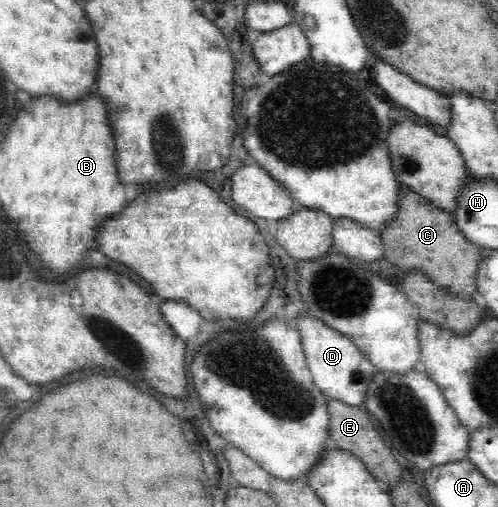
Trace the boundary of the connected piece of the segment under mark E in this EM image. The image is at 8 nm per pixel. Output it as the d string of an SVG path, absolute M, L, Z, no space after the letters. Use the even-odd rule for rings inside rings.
M328 400L327 414L329 419L327 438L330 445L353 453L384 486L392 485L405 477L404 468L397 463L393 452L373 428L373 419L363 411L361 406L349 406L339 400Z

